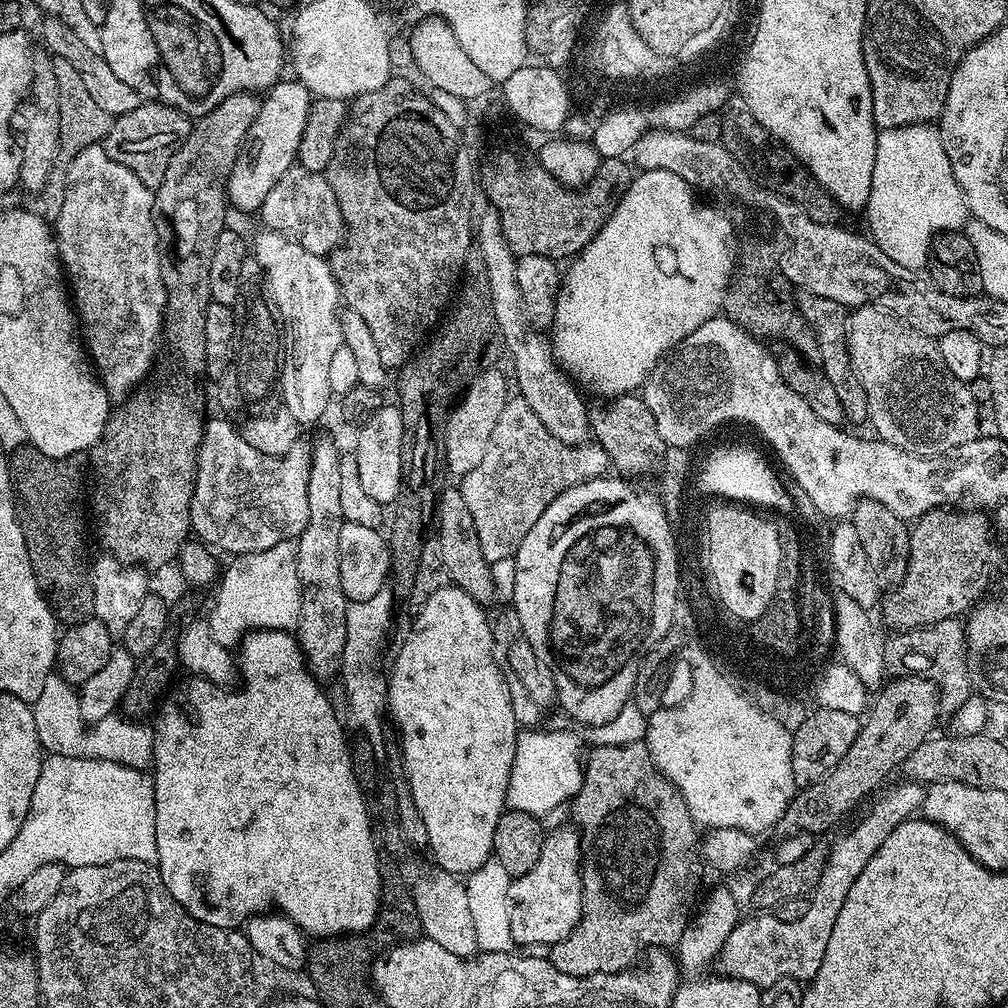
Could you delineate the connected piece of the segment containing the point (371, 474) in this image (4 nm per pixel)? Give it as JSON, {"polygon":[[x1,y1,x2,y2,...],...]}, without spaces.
{"polygon":[[383,406,359,425,354,455,358,462,358,478,366,494,385,506,397,503,406,476,406,416,399,407]]}

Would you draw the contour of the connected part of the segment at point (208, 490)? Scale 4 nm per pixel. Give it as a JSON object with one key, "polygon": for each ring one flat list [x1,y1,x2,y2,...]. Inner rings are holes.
{"polygon":[[209,419,204,437,196,450,196,481,190,502,191,531,213,549,232,552,233,557,254,554,278,546,278,542,295,541,306,530,310,518,310,462,309,445,297,442,285,456,262,454,246,442,243,431,228,420]]}

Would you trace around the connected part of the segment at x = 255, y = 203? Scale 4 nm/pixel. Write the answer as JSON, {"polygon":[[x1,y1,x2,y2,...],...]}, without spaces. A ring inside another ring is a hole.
{"polygon":[[281,78,267,89,266,95,260,101,258,118,250,126,248,139,241,147,240,157,234,162,234,170,228,179,228,202,235,211,237,208,240,212,259,213,262,202,266,202,266,194,274,190,278,178,282,178,282,174,286,174,286,170,290,170,297,163,298,142,302,140,302,130,306,130,306,118,313,99,311,92,296,78]]}

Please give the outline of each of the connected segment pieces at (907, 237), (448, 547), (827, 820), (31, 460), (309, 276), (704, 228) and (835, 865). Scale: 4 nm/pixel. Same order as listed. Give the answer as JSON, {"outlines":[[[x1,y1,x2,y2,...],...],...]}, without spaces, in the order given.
{"outlines":[[[935,123,907,124,901,128,877,131,874,178,870,182,866,215,870,239,886,254,886,258,894,258,898,266,917,270,923,269,929,263,932,242,937,236,964,228,970,219,968,203,962,194,962,186,958,186,958,178,954,178,950,158,946,158,946,150,942,146,940,129]],[[448,486,440,493,440,500,436,504,436,515,434,517,434,532,438,537,438,543,442,550,442,566,446,566,449,581,455,587,466,590,466,594,470,594,470,598,474,598,474,602,478,602,481,606,488,606,488,603,496,596,496,580,492,577,494,572,493,565,482,554,482,545,478,543,478,529,474,526,474,518,470,515,470,506,466,506,466,498,462,498,459,487]],[[897,676,889,679,879,692,880,697,877,700,875,697,866,719,861,723,858,738,854,738,850,750,842,754,842,762,838,762,830,774,809,788,799,789,793,796,784,817,775,826,777,837,785,838,799,832,820,834,830,831,843,816,850,815,899,764,901,767,924,740,933,735,932,727,942,716,940,689,936,681,924,676]],[[23,446,11,453,8,469,12,475,12,494,16,498,16,516,20,520,22,538,30,554,32,568,36,571,36,581,44,597,52,605,56,619,61,625,71,626,80,620,90,620,94,616,94,586,92,570,88,560,88,548,84,545,84,512,86,516,86,464,80,456,50,458,37,448]],[[260,230,256,241,251,241,250,252,260,264,267,295,276,296,277,300,275,303,278,305,278,320,282,325,282,367,278,392,282,400,284,396,283,407,290,414,294,414,294,418,301,426,316,424,323,418,328,403,333,403,334,397,330,390,330,362,334,359,334,353,344,343,340,325,342,297,340,287,336,285,336,279,332,273,332,265,325,257,310,254,310,250,306,250,283,232,271,230]],[[670,170,640,172,633,179,626,194,616,203,616,209,602,226,602,230,598,230,596,237,580,251,569,263,573,264,563,273,560,293,556,299,556,319,550,325,552,354,556,357,557,364,568,373,573,381,579,382,581,385,589,384,594,391,604,395,601,397,615,398,635,393,648,379,654,366,663,356,667,356,685,336,698,330,698,326,702,326,702,322,714,319,724,307,724,295,728,292,724,289,724,285,731,276,731,272,728,270,728,260,732,260,732,232,728,232,728,224,724,224,724,220,720,220,720,216,716,216,716,211,712,206,699,204,692,194,694,194,693,186]],[[907,782,892,788,868,813,864,816,861,824,856,824,836,845,831,845,828,861,822,872,822,878,818,886,807,897,808,909,802,918,794,922,782,922,774,914,760,914,764,916,752,916,741,919,726,938,724,949,720,951,718,964,721,964,723,975,732,977,733,980,745,980,763,990,779,980,799,980,810,982,818,974,818,966,822,966,822,954,826,954,826,942,830,942,830,930,834,930,834,922,838,922,838,913,842,910,842,902,846,902,846,894,850,894,850,886,854,886,858,874,866,870,866,862,874,858,874,850,890,838,892,831,905,820,915,817,923,809,925,785,920,782]]]}

